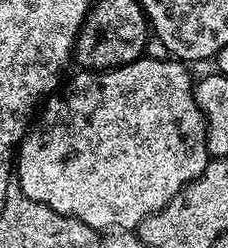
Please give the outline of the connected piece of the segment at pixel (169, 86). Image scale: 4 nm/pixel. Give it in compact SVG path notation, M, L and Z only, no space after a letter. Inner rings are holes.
M143 55L138 60L121 65L115 69L101 71L78 71L74 78L67 80L60 91L46 98L37 114L36 120L26 131L21 145L16 150L16 180L24 195L36 203L46 204L60 215L75 217L80 223L95 231L134 231L145 217L160 211L190 181L195 181L204 171L208 160L206 152L206 120L194 98L195 82L190 81L190 73L185 64L177 59L165 59Z

